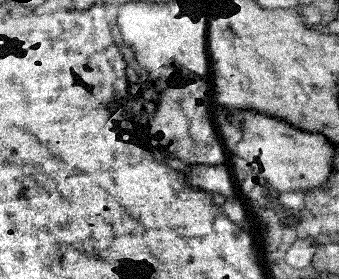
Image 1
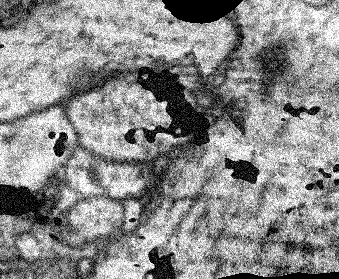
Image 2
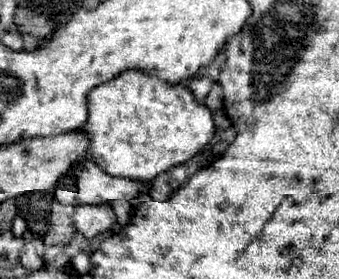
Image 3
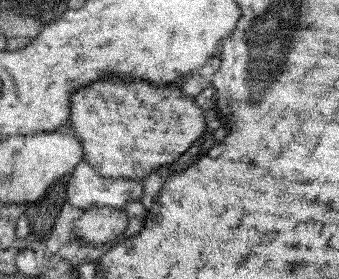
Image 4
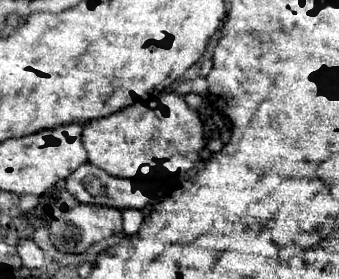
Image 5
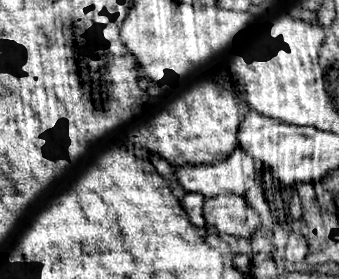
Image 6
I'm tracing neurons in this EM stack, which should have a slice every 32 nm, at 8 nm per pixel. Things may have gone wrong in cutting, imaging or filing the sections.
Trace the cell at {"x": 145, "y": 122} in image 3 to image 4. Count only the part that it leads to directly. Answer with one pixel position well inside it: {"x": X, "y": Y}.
{"x": 123, "y": 130}

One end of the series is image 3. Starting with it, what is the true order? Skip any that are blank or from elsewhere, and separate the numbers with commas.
3, 4, 6, 2, 5, 1

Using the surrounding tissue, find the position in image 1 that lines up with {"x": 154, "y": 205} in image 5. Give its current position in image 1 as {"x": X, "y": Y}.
{"x": 210, "y": 192}

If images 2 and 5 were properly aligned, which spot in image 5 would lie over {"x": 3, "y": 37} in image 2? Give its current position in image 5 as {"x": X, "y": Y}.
{"x": 3, "y": 50}

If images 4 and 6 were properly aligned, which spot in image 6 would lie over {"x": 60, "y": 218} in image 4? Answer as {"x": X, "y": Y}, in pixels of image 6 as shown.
{"x": 262, "y": 203}

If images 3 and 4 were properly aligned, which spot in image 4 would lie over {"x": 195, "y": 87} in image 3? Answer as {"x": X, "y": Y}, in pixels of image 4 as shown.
{"x": 185, "y": 87}

